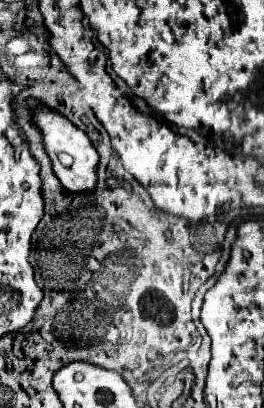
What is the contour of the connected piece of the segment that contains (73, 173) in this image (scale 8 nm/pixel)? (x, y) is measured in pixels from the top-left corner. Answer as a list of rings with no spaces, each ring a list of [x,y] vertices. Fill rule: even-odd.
[[[45,106],[35,108],[33,120],[37,122],[37,128],[43,132],[45,150],[47,150],[51,162],[53,162],[53,172],[61,180],[63,188],[71,194],[93,194],[93,190],[97,186],[99,154],[97,154],[93,142],[89,140],[89,136],[83,130],[79,130],[77,126],[73,126],[65,116],[57,114],[55,110],[49,110]],[[59,154],[69,154],[73,158],[73,166],[63,166],[61,160],[59,160]]]

